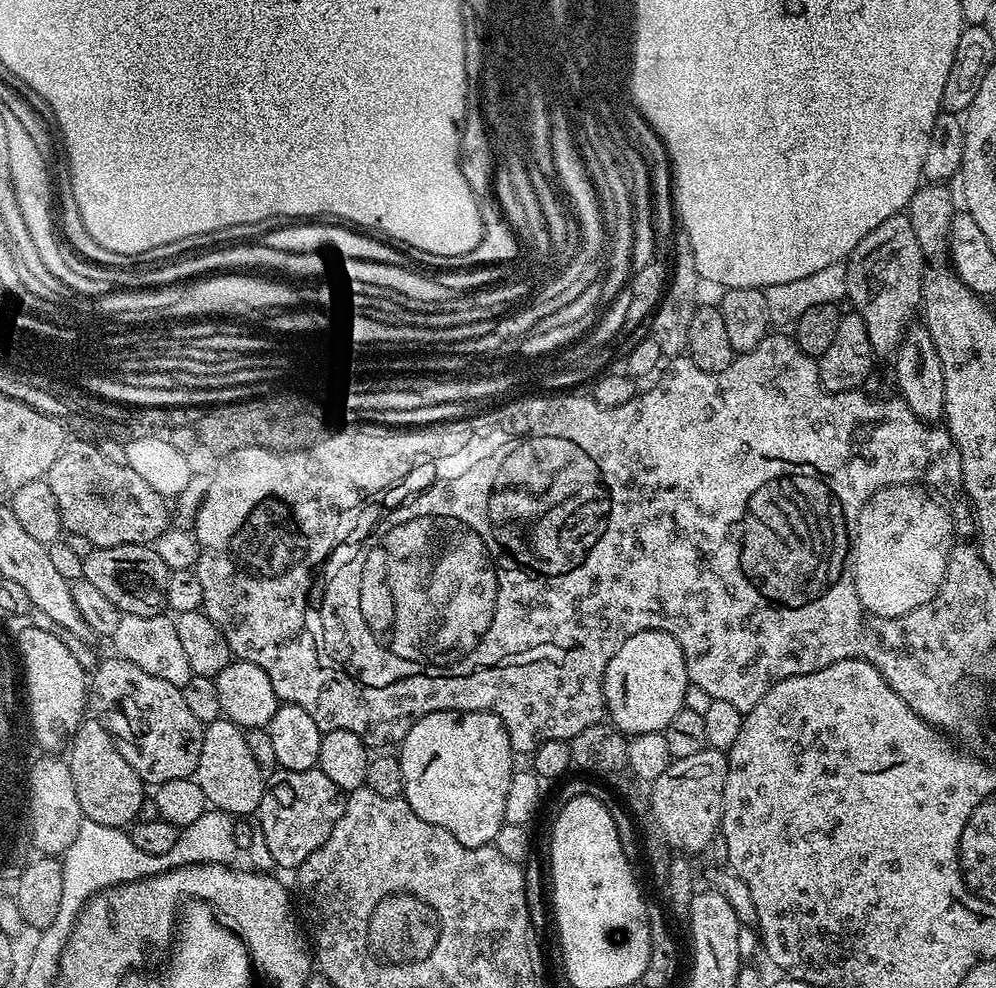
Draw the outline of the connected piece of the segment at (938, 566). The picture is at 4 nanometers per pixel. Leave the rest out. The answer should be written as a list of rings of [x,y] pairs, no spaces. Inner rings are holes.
[[[899,484],[878,490],[869,496],[861,506],[860,519],[860,572],[855,573],[856,593],[866,606],[872,604],[892,604],[893,616],[906,616],[925,605],[936,596],[945,578],[946,566],[951,560],[952,549],[948,542],[956,542],[951,534],[946,516],[934,506],[932,500],[926,500],[920,492],[900,490]]]

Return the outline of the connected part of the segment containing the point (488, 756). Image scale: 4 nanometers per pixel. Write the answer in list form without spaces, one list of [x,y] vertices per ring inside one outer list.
[[[431,712],[421,716],[399,745],[398,759],[404,783],[402,798],[418,818],[442,826],[442,830],[454,834],[467,848],[495,841],[498,830],[505,824],[506,790],[510,790],[514,771],[512,743],[504,723],[496,715],[492,712]]]

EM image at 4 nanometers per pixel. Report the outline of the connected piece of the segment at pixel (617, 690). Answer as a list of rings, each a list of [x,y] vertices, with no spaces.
[[[646,630],[626,638],[622,650],[610,658],[604,675],[606,716],[613,728],[631,738],[638,734],[663,732],[670,718],[684,707],[689,686],[686,648],[677,637]]]

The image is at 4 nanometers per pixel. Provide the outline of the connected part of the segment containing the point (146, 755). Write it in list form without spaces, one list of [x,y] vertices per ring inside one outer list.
[[[115,654],[109,655],[109,660],[101,659],[97,663],[94,671],[90,676],[90,708],[95,719],[102,722],[102,726],[106,726],[106,730],[114,738],[114,742],[118,746],[118,754],[122,754],[122,758],[126,758],[126,762],[130,762],[130,766],[134,766],[134,774],[138,774],[138,778],[144,781],[145,785],[155,786],[166,782],[167,780],[186,780],[195,777],[196,767],[198,766],[198,754],[202,754],[202,734],[204,733],[204,725],[198,722],[198,718],[194,718],[194,713],[186,707],[186,702],[182,699],[180,688],[174,686],[170,682],[164,681],[162,678],[154,678],[154,674],[146,674],[146,670],[142,670],[139,666],[134,666],[134,662],[126,662],[120,656]]]

